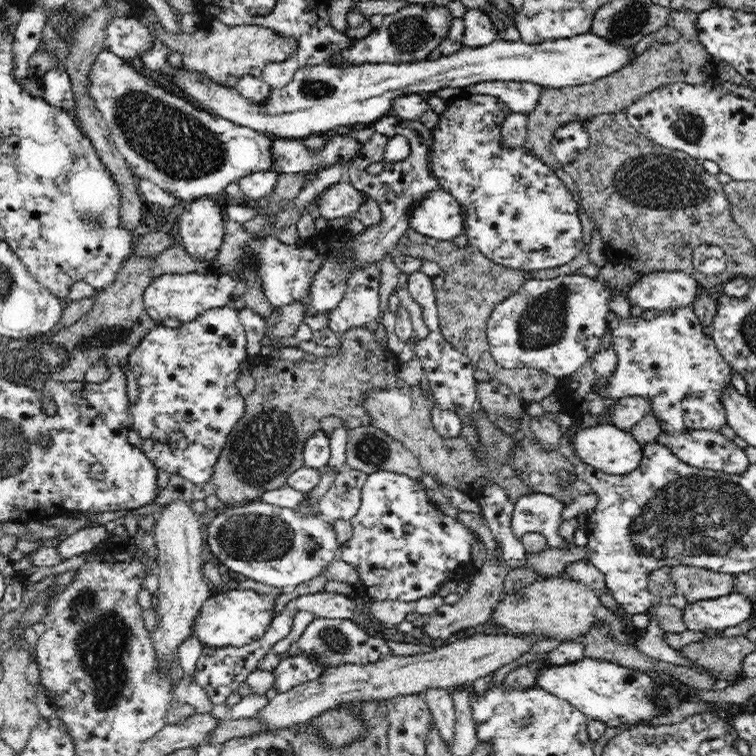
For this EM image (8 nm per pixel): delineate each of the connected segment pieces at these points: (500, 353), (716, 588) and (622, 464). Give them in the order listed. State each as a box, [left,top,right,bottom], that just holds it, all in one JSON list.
[[487,273,614,380],[667,565,736,603],[574,425,642,476]]

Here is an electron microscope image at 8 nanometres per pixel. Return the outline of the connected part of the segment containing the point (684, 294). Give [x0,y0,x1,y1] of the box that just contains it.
[626,270,703,310]

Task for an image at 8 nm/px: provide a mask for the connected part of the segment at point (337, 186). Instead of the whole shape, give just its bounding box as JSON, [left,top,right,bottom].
[315,179,366,223]

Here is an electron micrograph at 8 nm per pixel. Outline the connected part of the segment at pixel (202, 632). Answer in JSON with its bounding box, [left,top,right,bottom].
[193,589,275,646]

